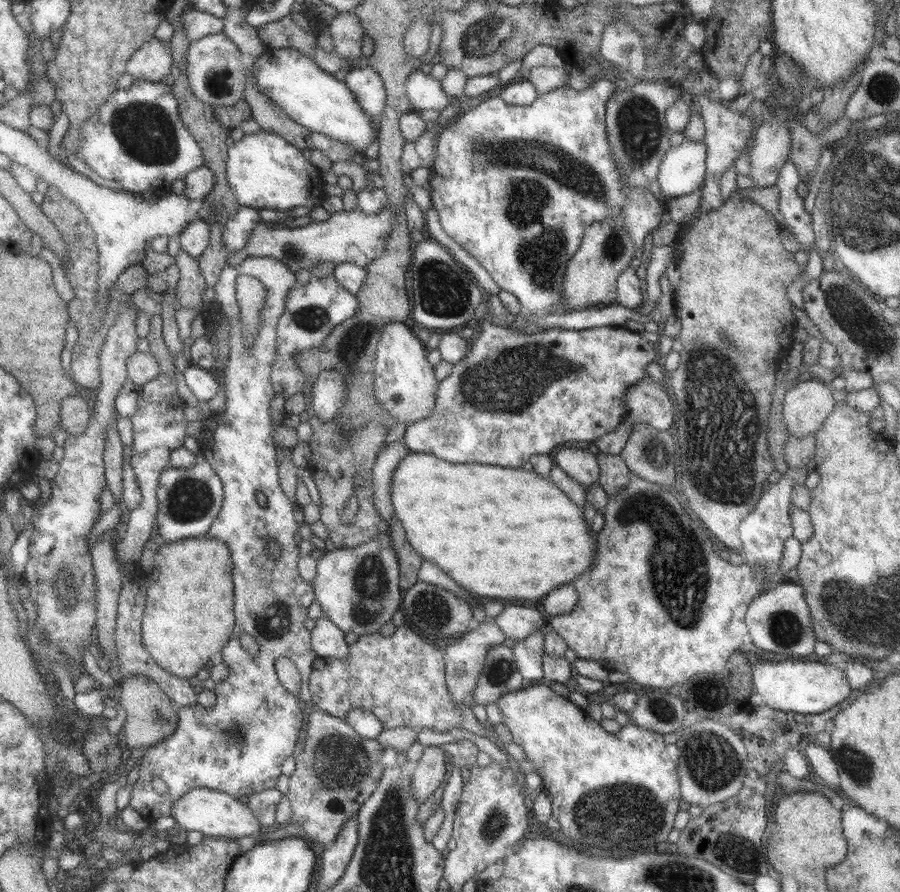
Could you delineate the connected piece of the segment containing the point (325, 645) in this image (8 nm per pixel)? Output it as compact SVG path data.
M317 617L310 631L312 651L318 658L340 659L348 655L348 645L343 640L344 632L339 630L327 617Z

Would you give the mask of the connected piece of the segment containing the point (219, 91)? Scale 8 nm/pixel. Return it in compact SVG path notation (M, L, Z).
M222 32L209 34L201 40L190 42L186 50L186 77L195 99L209 104L212 108L233 106L242 101L249 70L241 62L241 54L235 44L228 40Z

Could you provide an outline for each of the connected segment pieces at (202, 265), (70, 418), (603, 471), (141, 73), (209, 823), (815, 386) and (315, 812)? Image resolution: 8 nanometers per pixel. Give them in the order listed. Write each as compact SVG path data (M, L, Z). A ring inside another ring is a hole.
M220 224L210 225L210 237L207 247L203 253L196 258L202 277L206 281L206 286L213 288L222 268L225 268L228 260L228 253L222 243L222 230L224 226Z
M80 393L77 396L67 397L62 402L61 424L68 435L73 437L83 436L89 428L95 412L89 412L85 397Z
M598 452L596 456L599 468L599 484L605 491L607 499L613 499L613 495L627 486L632 473L627 469L622 458Z
M155 38L134 54L134 57L128 64L128 74L130 74L134 80L163 81L163 78L165 78L167 74L172 74L172 66L173 55L170 44L159 42L159 40Z
M193 787L174 802L172 817L182 830L196 830L204 836L223 836L230 839L259 834L260 824L252 815L244 800L208 788Z
M814 378L795 381L784 394L782 415L789 436L803 439L817 433L833 410L831 389Z
M308 705L307 713L307 735L303 750L296 759L295 770L288 776L286 797L290 802L292 819L303 828L309 838L328 846L341 830L342 824L356 815L363 801L376 787L384 770L379 761L383 748L375 739L361 738L345 720L328 716L315 706Z

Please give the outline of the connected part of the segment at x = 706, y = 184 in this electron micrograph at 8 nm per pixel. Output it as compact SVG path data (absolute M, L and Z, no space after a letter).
M701 96L690 97L690 99L694 107L702 114L705 127L705 136L702 143L705 145L704 165L706 169L702 185L699 188L701 200L695 212L697 216L695 220L697 220L700 215L707 213L709 210L715 210L722 205L724 200L720 189L720 178L730 166L733 166L735 159L744 150L747 139L753 137L753 122L747 113L729 112L722 102L711 103Z

